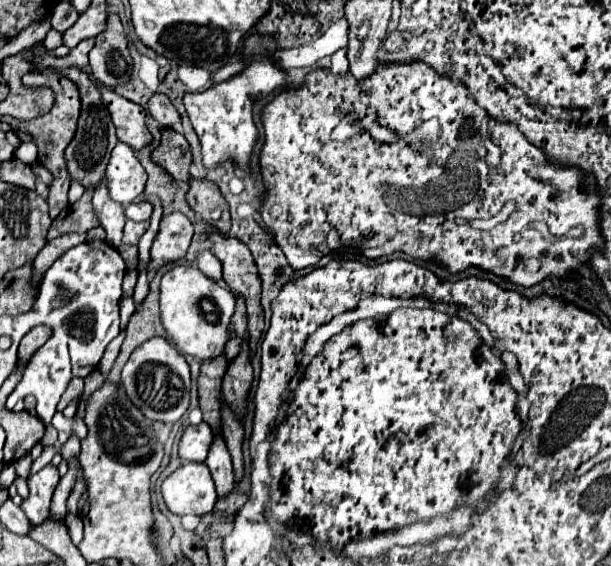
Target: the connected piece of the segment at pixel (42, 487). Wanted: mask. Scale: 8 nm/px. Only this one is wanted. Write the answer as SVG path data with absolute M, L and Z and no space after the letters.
M52 464L44 466L40 472L28 478L30 496L22 502L22 510L26 512L26 516L30 516L32 524L42 524L48 518L52 494L58 486L58 480L58 470Z

